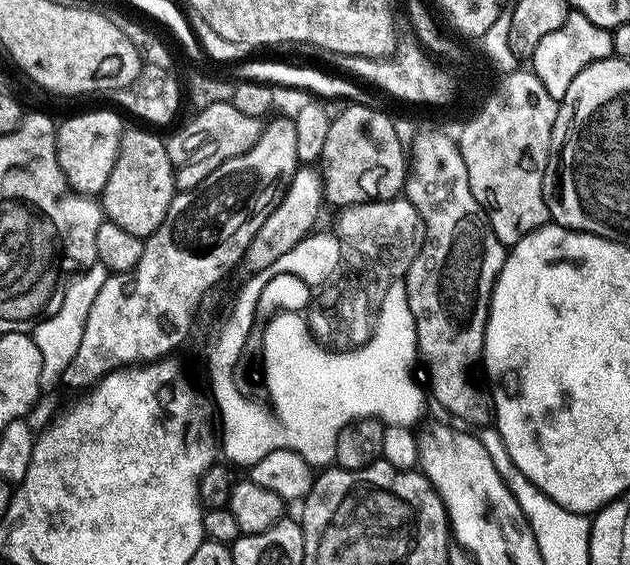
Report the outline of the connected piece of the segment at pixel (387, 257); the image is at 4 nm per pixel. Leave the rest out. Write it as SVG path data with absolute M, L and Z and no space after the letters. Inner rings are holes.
M405 198L393 200L373 200L367 204L353 204L340 213L340 226L336 228L337 235L344 241L347 249L354 247L366 260L374 260L377 266L389 266L393 272L406 272L412 266L415 258L422 253L422 244L426 240L426 227L422 225L416 206Z

